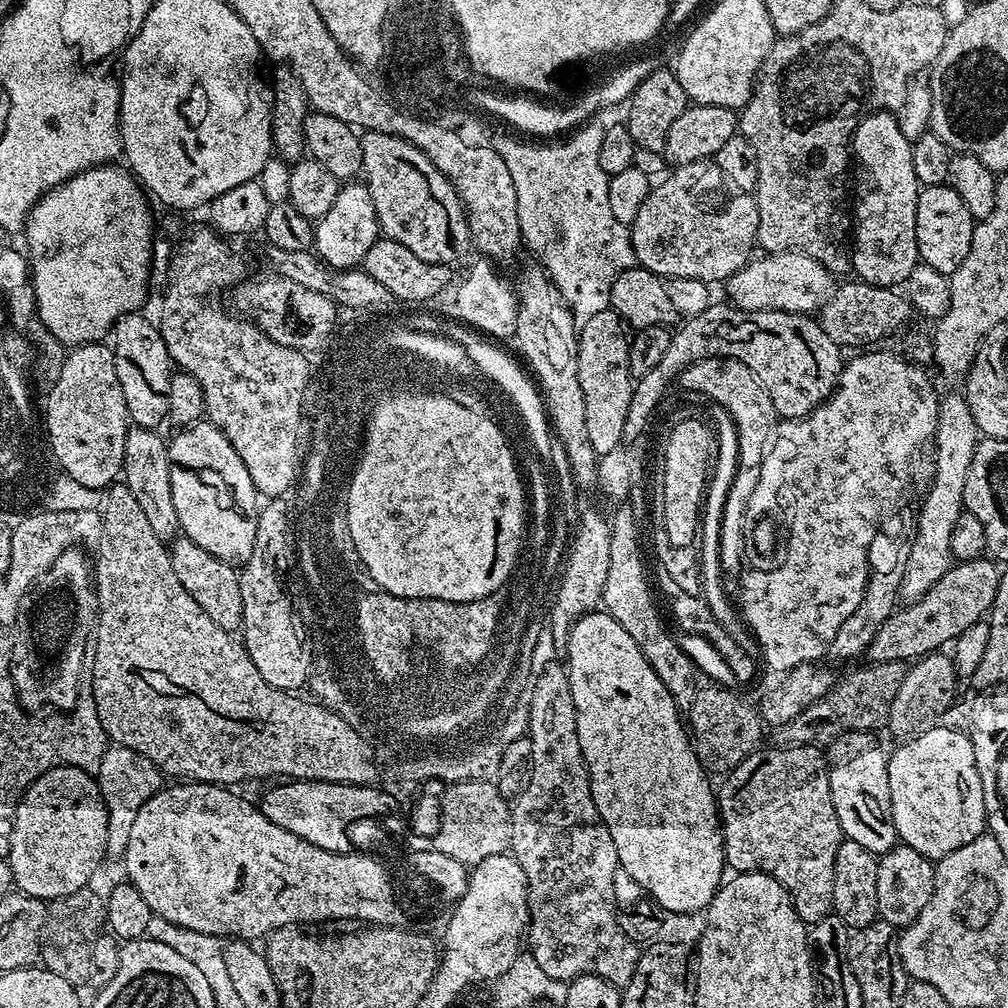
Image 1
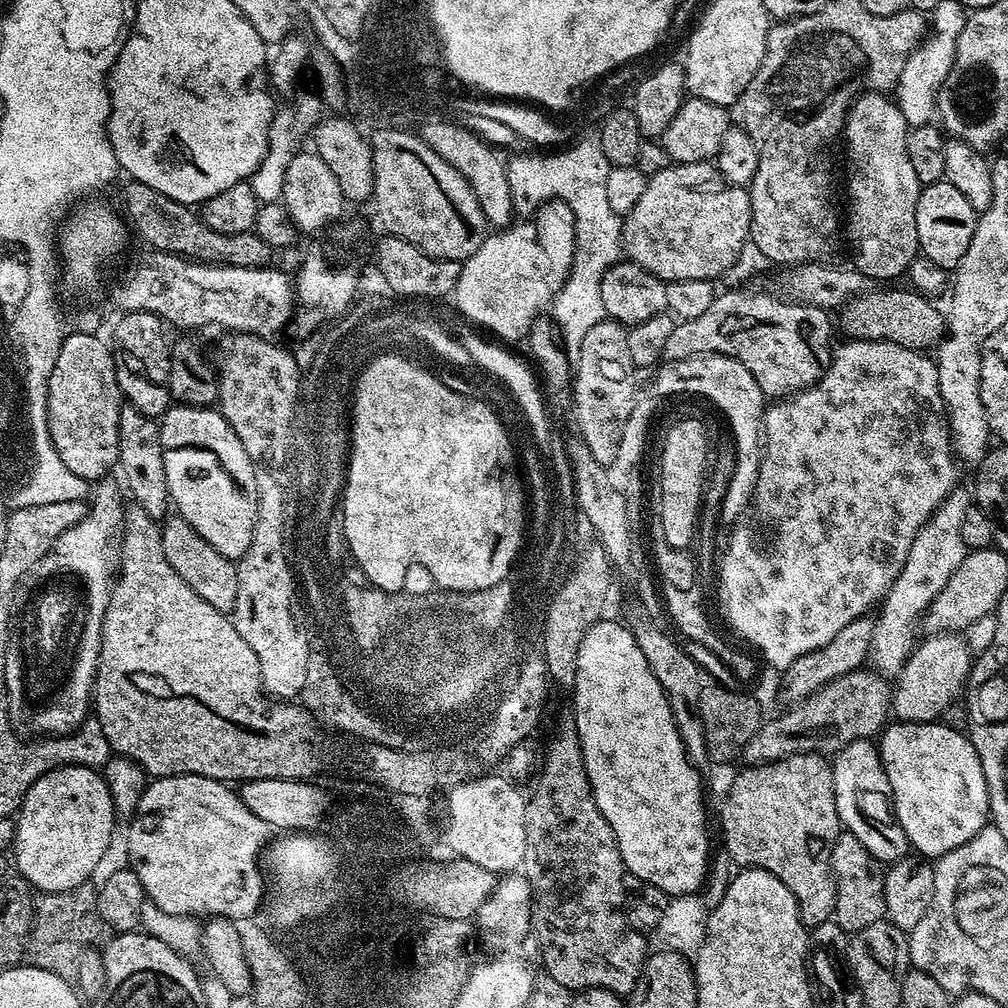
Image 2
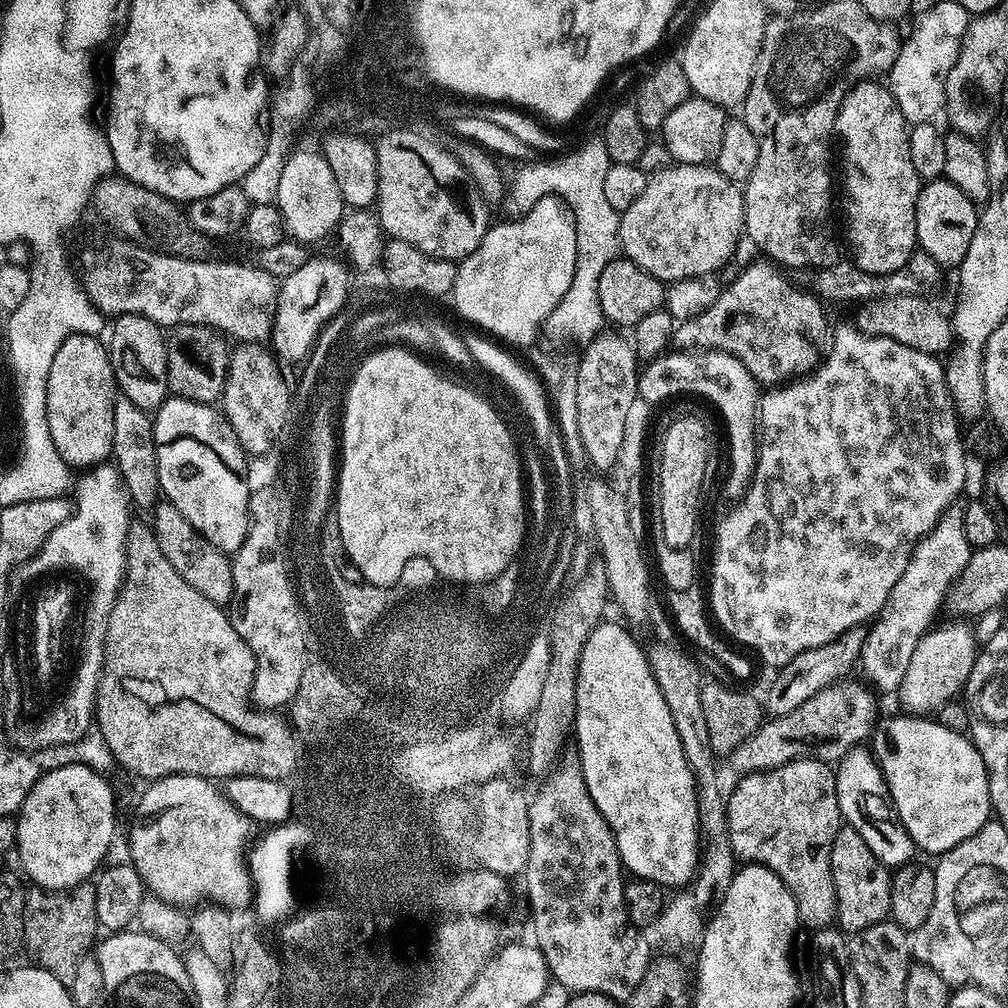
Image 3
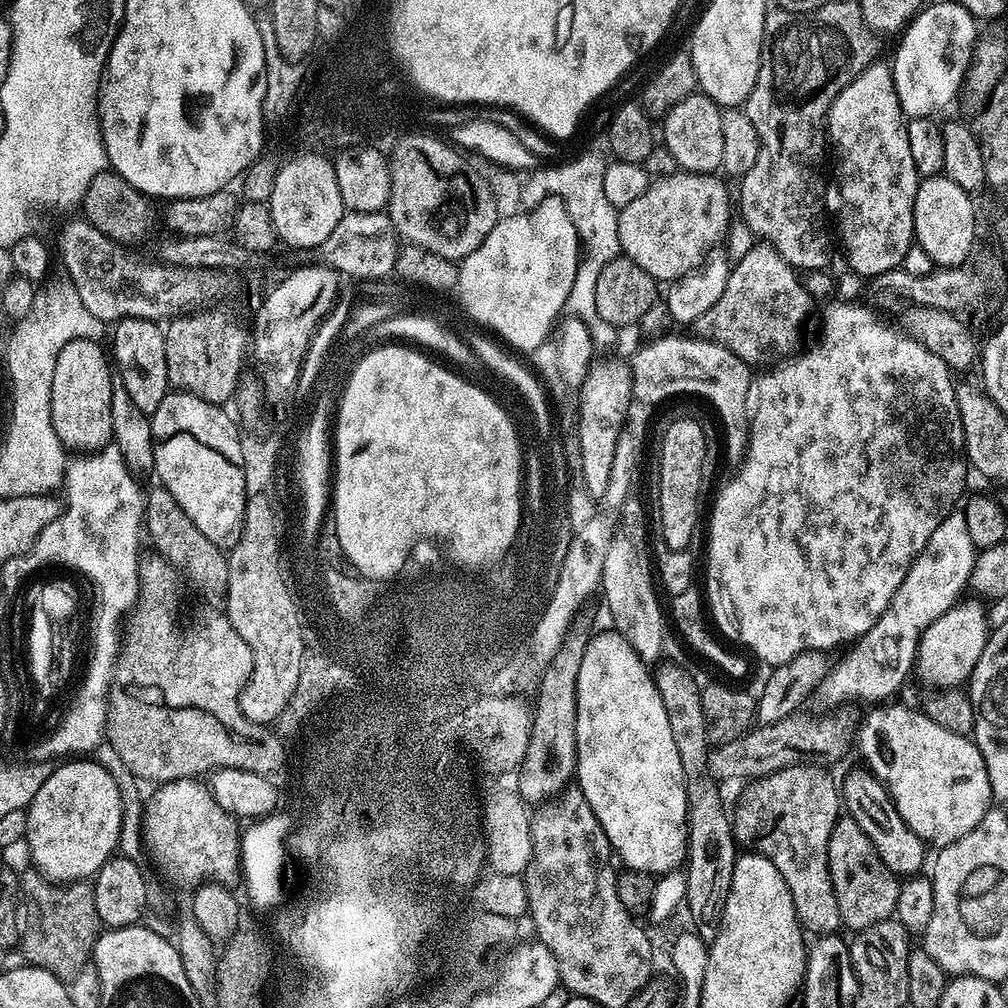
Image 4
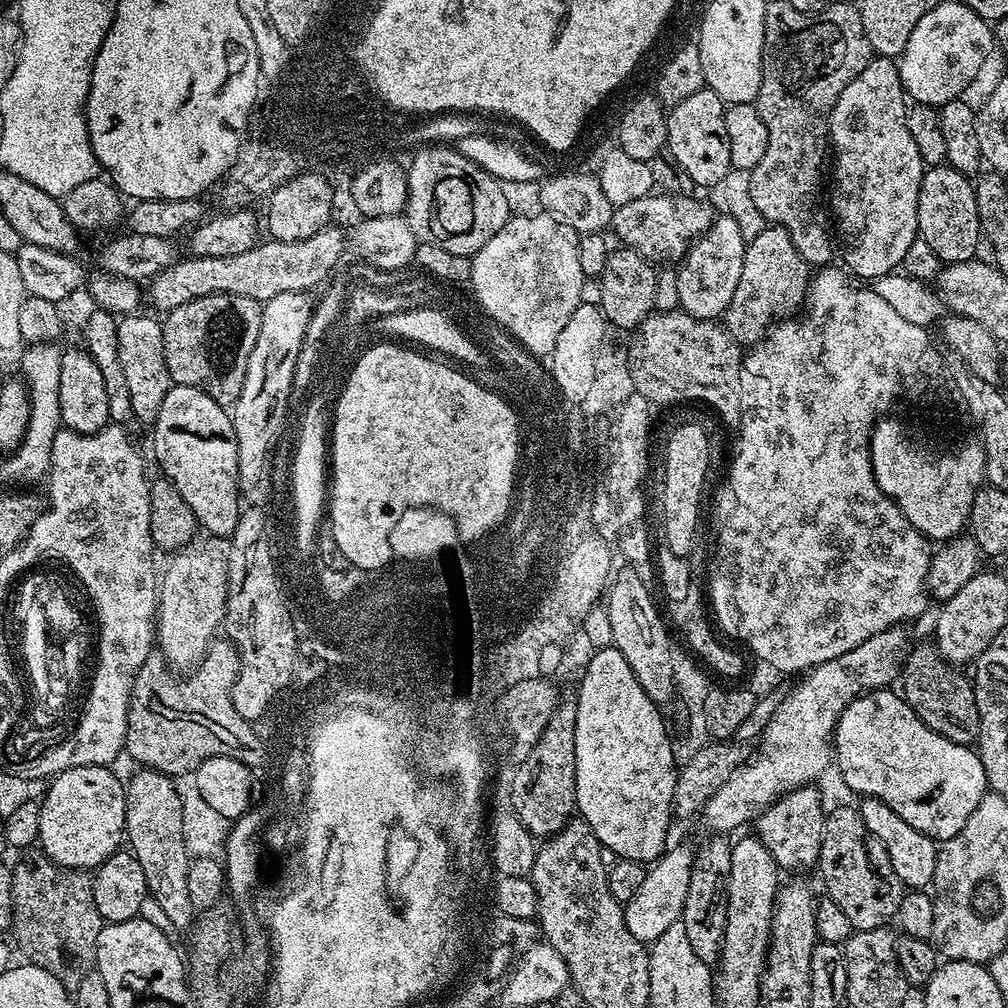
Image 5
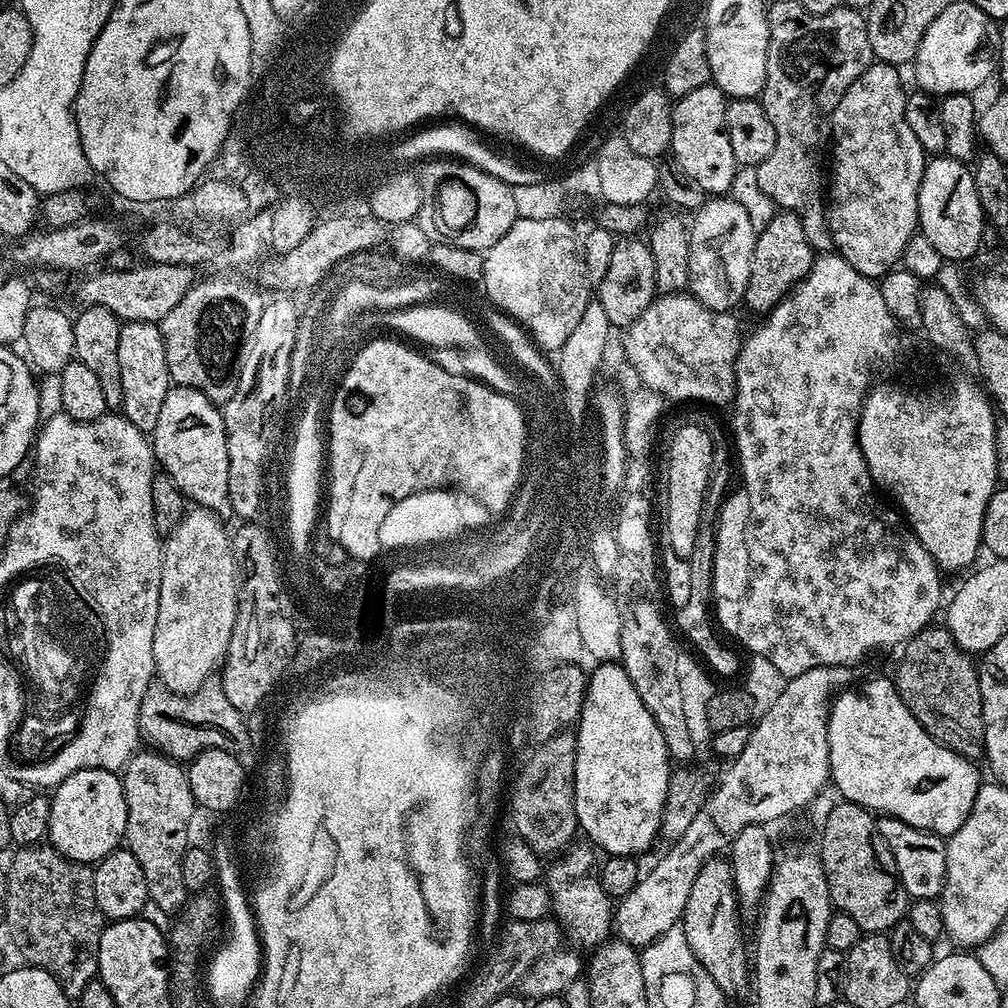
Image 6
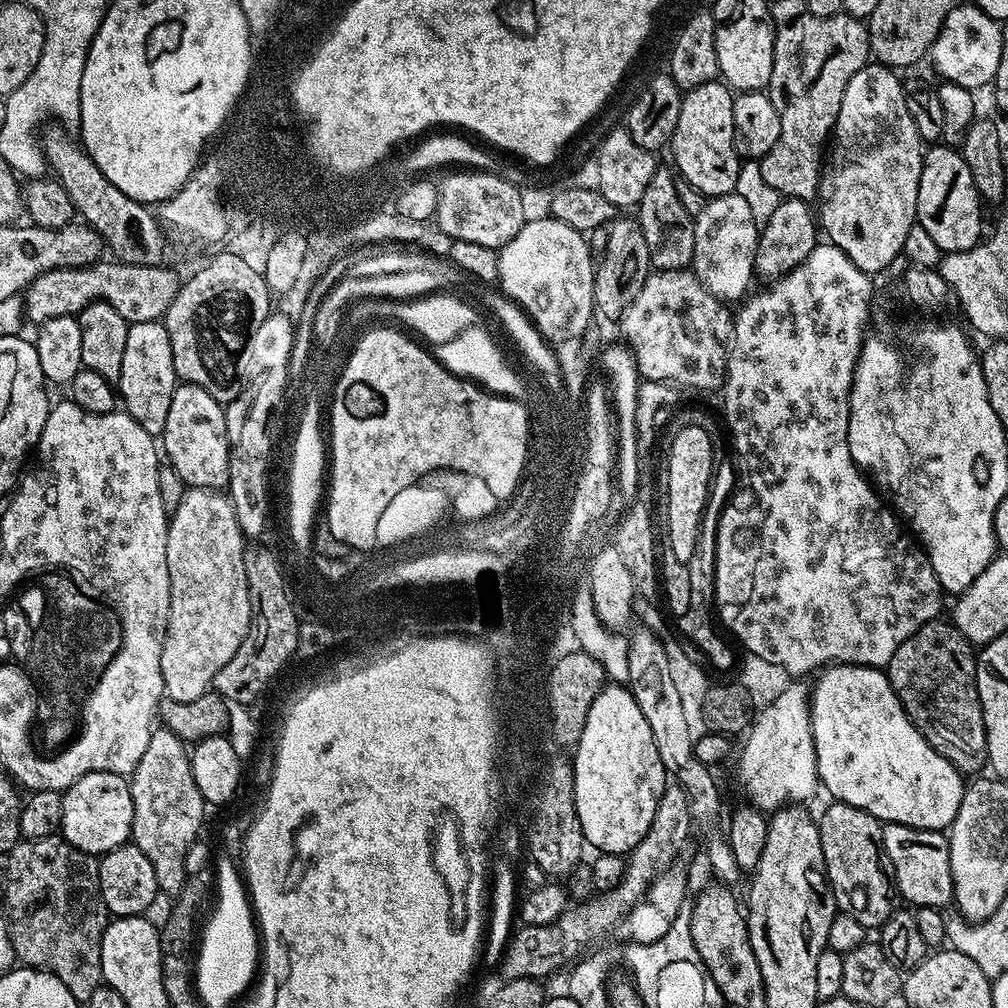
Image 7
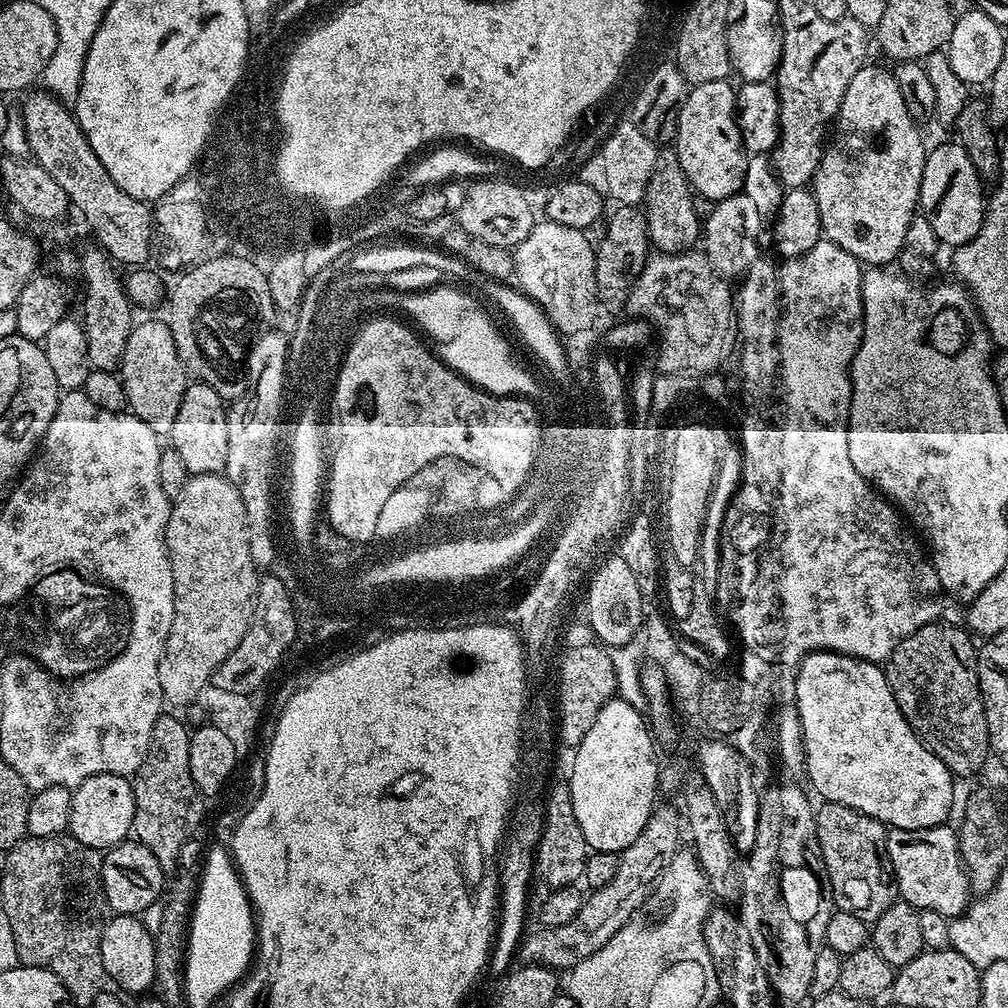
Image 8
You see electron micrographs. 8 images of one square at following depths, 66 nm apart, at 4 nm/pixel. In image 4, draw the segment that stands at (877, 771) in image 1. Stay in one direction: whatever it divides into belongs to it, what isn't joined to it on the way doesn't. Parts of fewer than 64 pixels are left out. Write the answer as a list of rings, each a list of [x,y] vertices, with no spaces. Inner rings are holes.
[[[866,770],[850,773],[844,784],[842,780],[842,804],[847,815],[852,816],[854,822],[862,826],[862,830],[866,830],[866,838],[874,842],[882,862],[886,862],[886,866],[890,866],[890,870],[895,872],[897,877],[911,878],[923,869],[920,867],[924,864],[924,841],[904,824],[890,794],[875,776]]]

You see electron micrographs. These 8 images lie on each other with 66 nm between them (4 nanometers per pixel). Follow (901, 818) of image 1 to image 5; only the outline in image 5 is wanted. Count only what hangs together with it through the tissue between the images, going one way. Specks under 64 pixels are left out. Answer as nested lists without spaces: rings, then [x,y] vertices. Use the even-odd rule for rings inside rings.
[[[888,688],[865,692],[846,706],[836,723],[834,764],[840,767],[840,776],[845,786],[857,792],[857,797],[881,800],[890,806],[890,810],[894,810],[894,814],[898,814],[898,818],[937,842],[954,838],[954,834],[966,826],[966,818],[974,814],[978,802],[982,802],[989,791],[979,755],[969,745],[950,742],[950,738],[942,738],[942,734],[930,730],[930,726],[926,726],[918,714],[914,714],[903,695]]]

